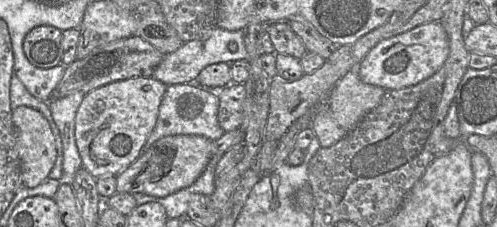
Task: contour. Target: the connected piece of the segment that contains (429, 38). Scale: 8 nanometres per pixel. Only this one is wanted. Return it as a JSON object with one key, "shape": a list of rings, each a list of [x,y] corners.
{"shape":[[[440,21],[425,23],[380,41],[359,64],[360,79],[386,90],[414,86],[436,73],[449,56],[447,32]]]}

